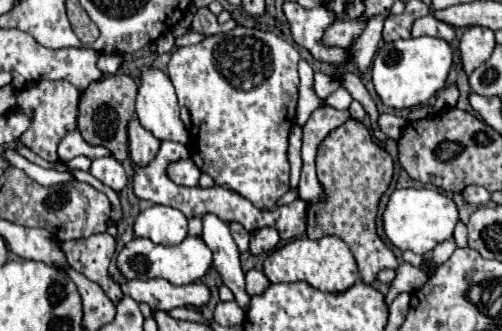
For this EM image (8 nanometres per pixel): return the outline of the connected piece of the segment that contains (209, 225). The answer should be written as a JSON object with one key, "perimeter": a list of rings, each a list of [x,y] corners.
{"perimeter":[[[205,216],[201,238],[213,252],[213,268],[219,272],[223,284],[231,288],[235,302],[243,310],[249,310],[249,294],[245,292],[245,274],[239,262],[239,248],[229,232],[229,226],[217,216]]]}

